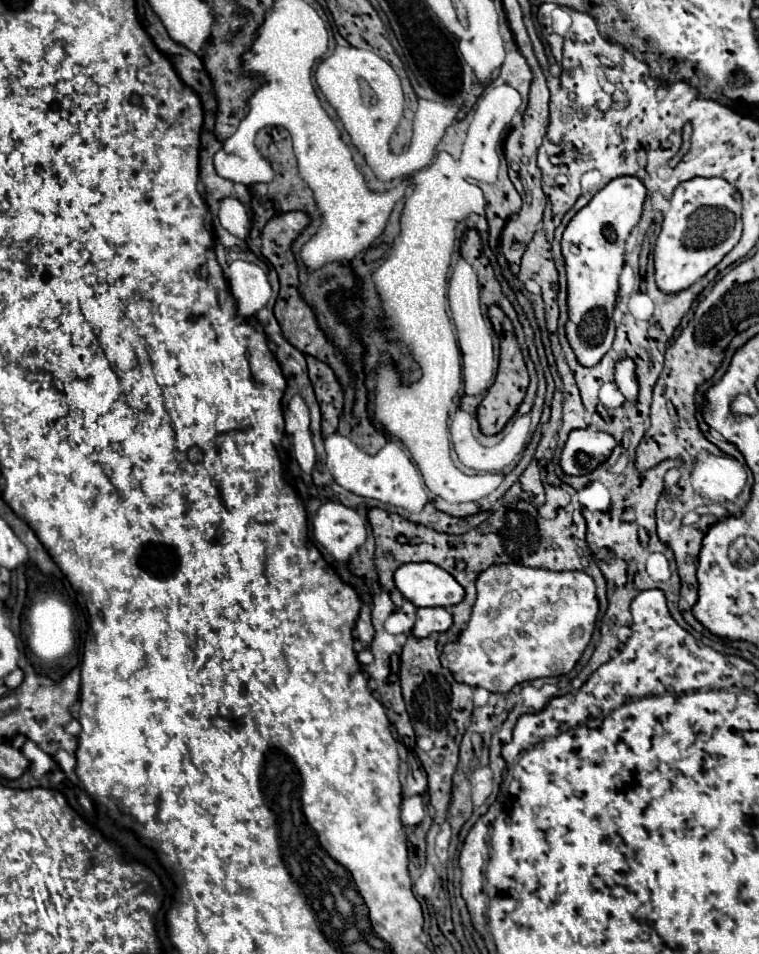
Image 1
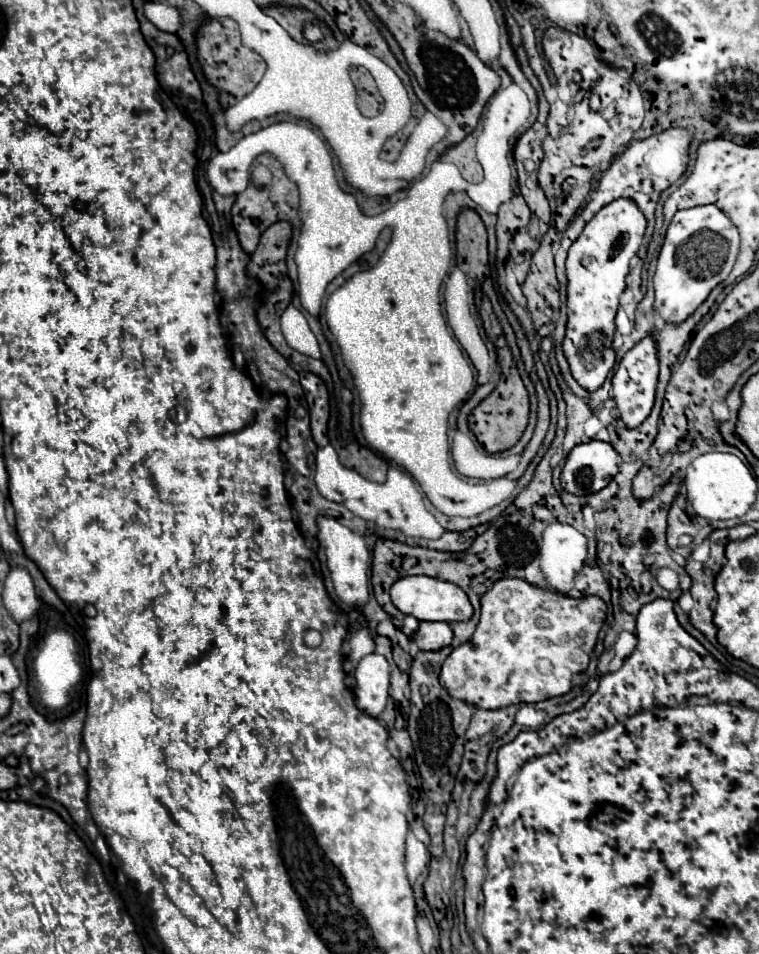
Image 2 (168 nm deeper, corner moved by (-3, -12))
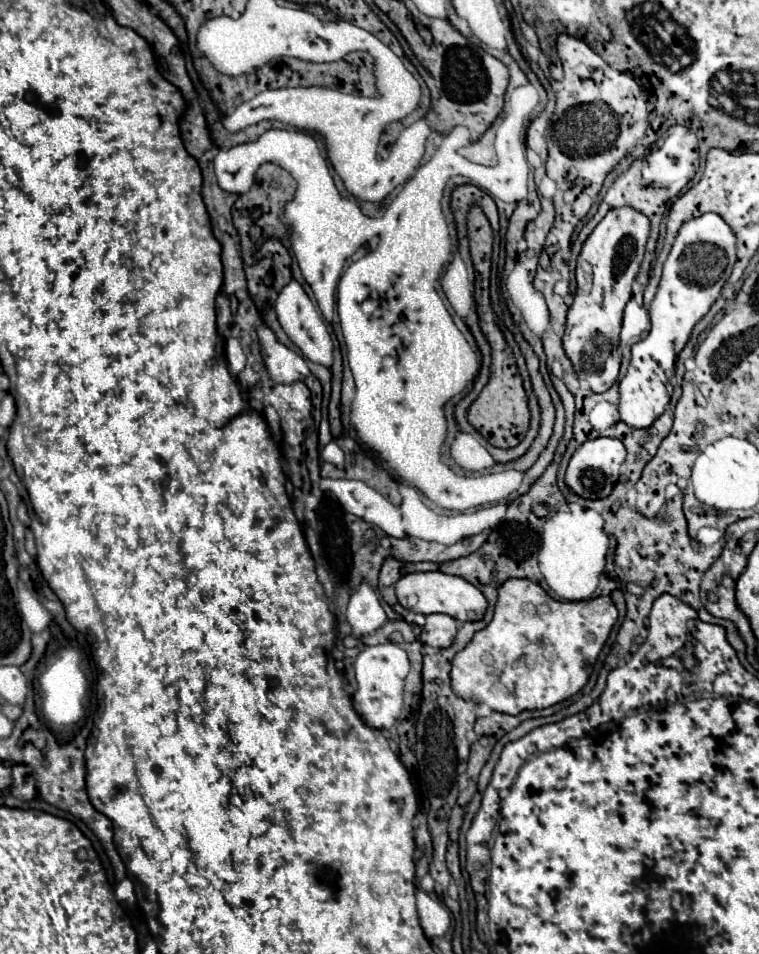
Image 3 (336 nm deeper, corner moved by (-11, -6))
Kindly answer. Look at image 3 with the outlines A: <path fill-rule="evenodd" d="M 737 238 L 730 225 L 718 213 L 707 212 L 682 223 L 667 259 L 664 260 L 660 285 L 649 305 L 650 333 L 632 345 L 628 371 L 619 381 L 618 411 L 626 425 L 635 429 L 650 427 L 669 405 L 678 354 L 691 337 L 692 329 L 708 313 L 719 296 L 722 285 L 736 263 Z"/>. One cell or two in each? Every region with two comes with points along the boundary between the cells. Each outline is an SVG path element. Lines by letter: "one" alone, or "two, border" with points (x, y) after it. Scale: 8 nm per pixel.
A: one

